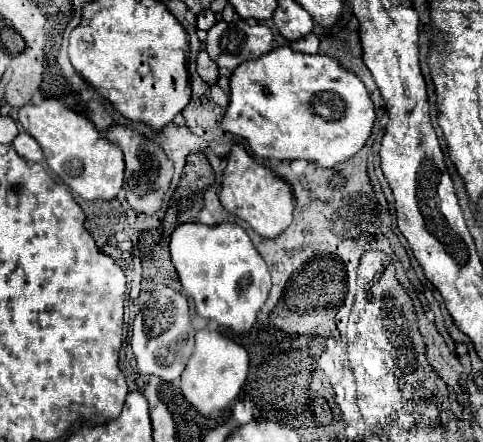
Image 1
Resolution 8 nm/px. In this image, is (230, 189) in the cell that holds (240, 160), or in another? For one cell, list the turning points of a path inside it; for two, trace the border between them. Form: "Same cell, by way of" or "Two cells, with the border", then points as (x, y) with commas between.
Same cell, by way of (237, 175)

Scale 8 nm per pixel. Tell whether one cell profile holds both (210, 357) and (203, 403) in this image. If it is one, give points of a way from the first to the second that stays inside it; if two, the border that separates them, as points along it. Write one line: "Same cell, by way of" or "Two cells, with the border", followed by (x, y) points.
Same cell, by way of (209, 380)

